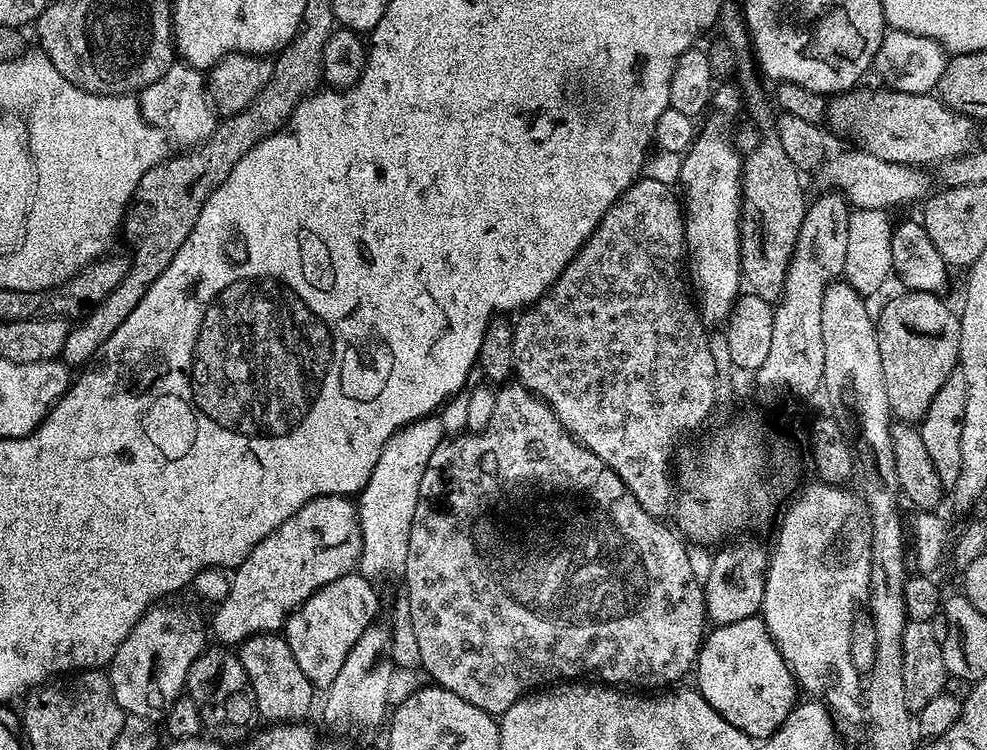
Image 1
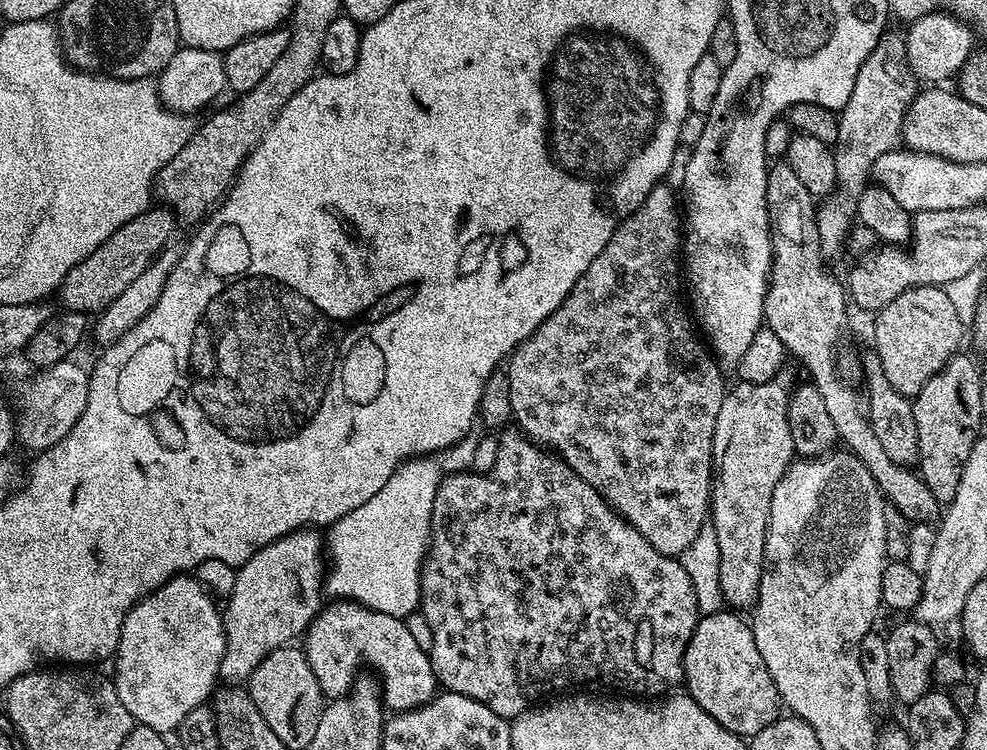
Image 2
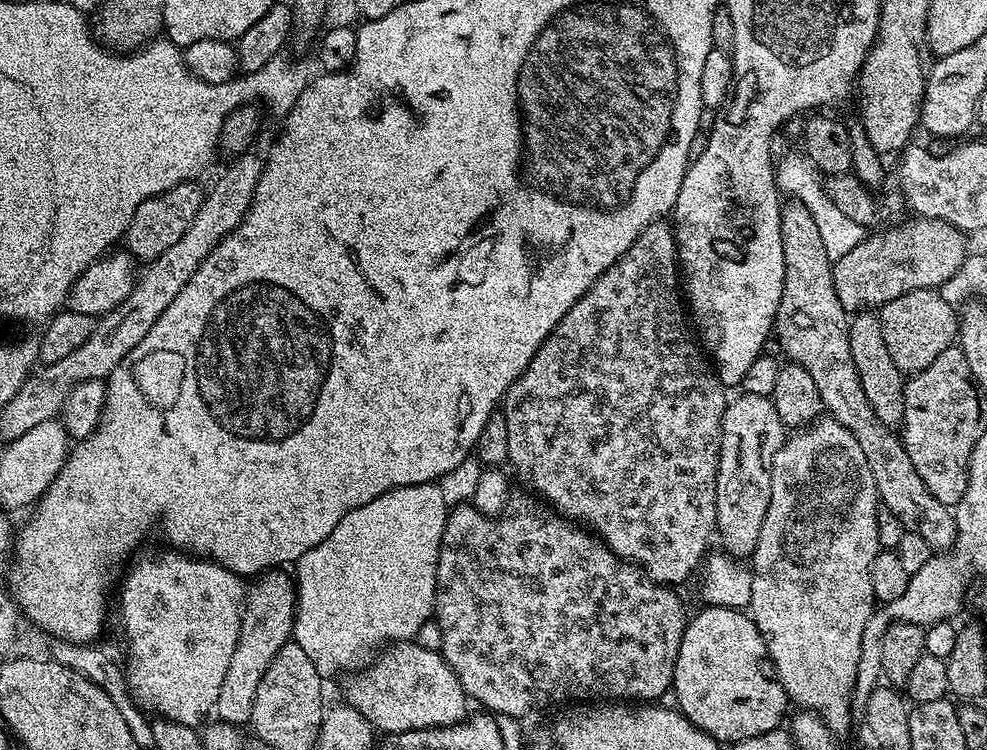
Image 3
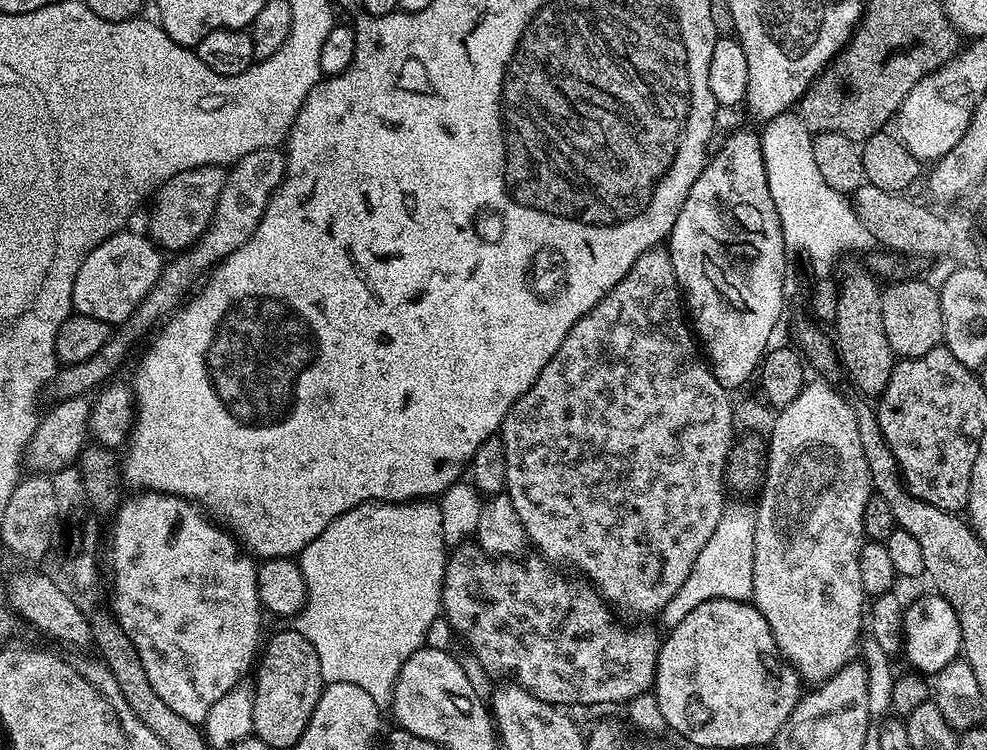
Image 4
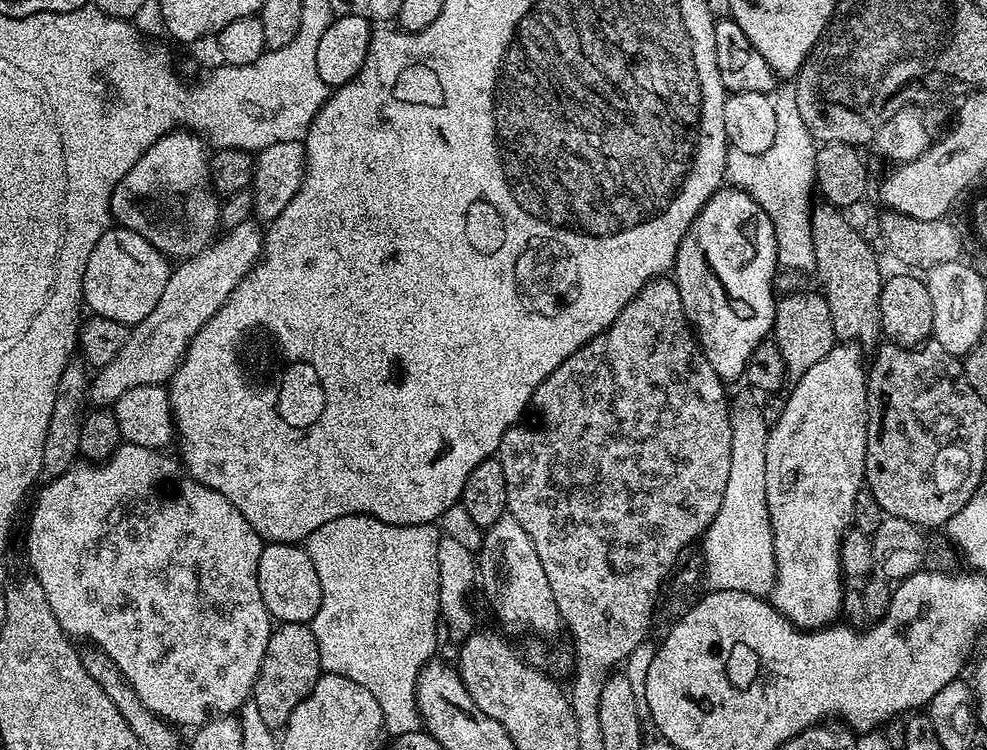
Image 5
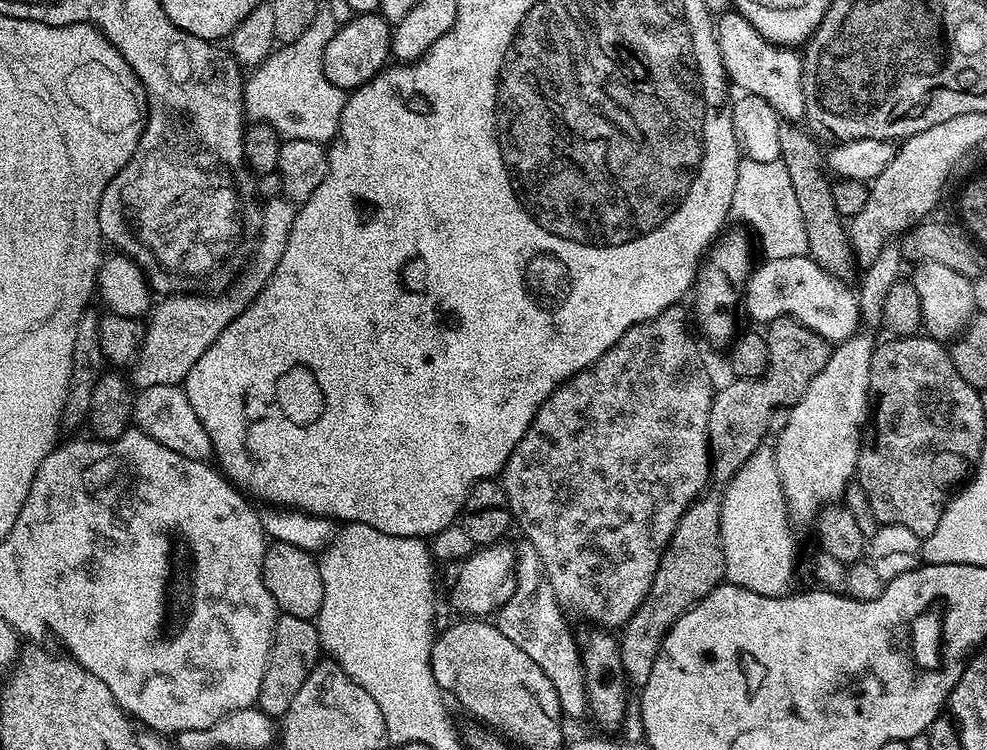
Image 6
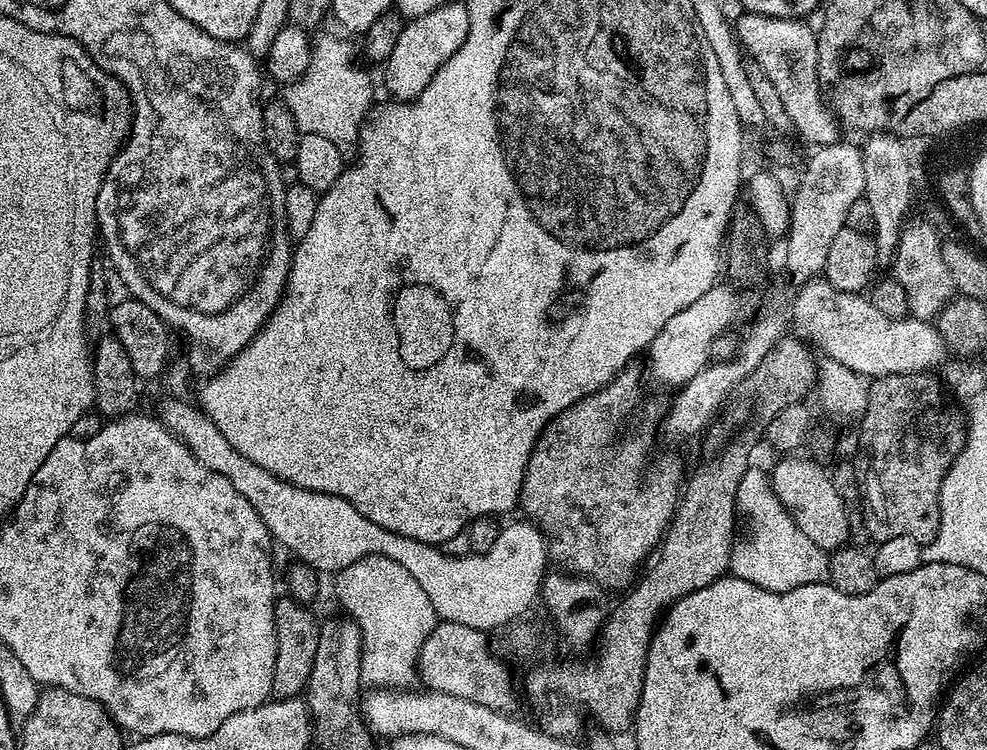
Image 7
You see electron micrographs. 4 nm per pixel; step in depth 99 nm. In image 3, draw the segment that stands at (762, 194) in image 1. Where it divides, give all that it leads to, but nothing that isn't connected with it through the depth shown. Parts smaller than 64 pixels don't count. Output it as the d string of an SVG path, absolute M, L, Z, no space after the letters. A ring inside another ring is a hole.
M789 199L780 209L780 225L784 285L776 311L774 340L780 343L791 363L802 366L802 370L807 370L810 378L814 378L823 411L854 434L866 458L866 466L870 466L870 474L874 474L879 503L888 507L889 514L901 524L899 527L918 534L926 546L934 550L951 548L956 543L953 509L938 502L938 498L926 490L926 482L918 478L918 470L914 470L914 462L910 462L910 454L906 454L904 441L874 414L862 390L858 370L854 370L854 357L850 354L850 313L838 302L838 294L834 294L834 262L826 254L814 218L802 202Z

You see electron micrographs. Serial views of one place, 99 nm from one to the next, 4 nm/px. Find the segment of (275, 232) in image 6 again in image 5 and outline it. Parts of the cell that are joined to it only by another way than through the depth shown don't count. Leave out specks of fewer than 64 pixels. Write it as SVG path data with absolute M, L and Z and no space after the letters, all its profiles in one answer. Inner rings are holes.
M255 219L242 221L229 236L222 236L197 256L183 260L171 269L169 281L154 310L142 321L131 325L126 346L122 346L122 350L118 350L118 354L91 377L87 391L89 405L107 409L115 405L126 390L134 390L134 386L167 385L171 381L198 330L214 318L238 282L256 267L262 255L262 228Z

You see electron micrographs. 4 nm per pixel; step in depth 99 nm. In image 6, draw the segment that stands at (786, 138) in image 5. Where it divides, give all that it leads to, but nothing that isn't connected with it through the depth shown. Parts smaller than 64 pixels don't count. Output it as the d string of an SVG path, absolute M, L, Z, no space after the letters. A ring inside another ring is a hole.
M747 157L741 159L738 182L734 182L731 215L740 216L755 230L767 259L802 256L807 253L808 239L798 198L795 197L788 167L779 160L756 162Z

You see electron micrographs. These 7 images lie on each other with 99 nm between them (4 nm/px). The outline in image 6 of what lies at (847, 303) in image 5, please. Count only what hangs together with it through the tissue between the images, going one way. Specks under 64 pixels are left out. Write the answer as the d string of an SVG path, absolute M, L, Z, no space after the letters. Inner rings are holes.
M781 123L778 130L781 146L779 161L788 167L790 181L794 186L795 197L798 198L802 220L805 222L808 239L807 255L824 267L832 276L848 278L854 269L852 247L848 241L848 230L840 211L834 206L832 197L833 185L828 184L826 177L826 156L818 145L817 137L805 130L799 123ZM801 128L801 129L800 129Z

